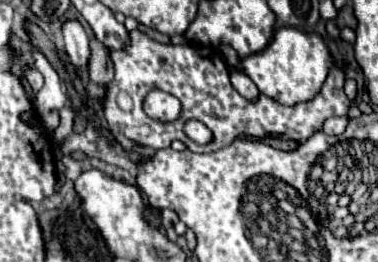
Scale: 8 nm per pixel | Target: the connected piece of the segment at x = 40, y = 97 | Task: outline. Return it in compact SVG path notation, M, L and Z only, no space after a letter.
M35 49L33 57L35 57L35 63L37 63L37 69L45 77L45 85L35 95L37 113L43 121L43 125L49 131L53 131L59 125L59 109L65 105L65 93L61 89L61 81L59 81L57 71L51 67L51 63L45 59L45 55L39 49Z

